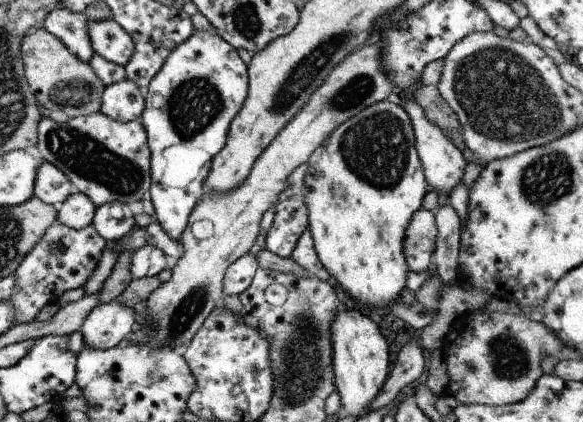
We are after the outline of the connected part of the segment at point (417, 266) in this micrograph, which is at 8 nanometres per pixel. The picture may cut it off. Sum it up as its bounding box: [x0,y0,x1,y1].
[404,207,437,274]

